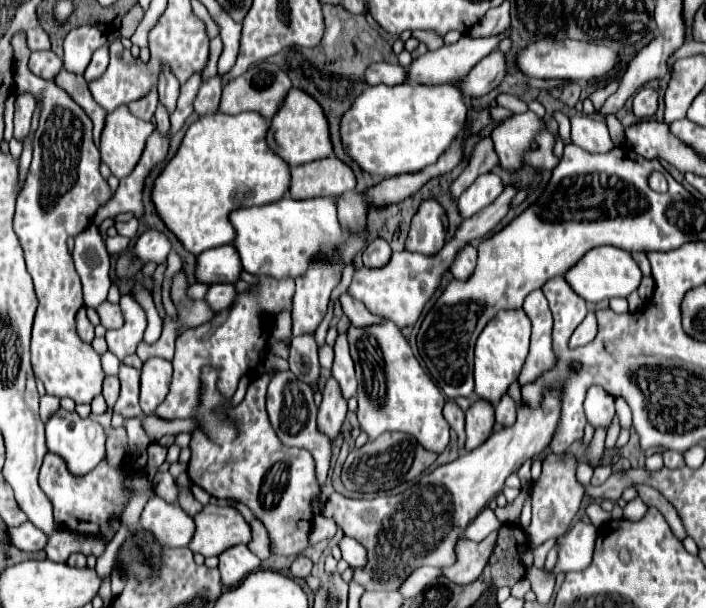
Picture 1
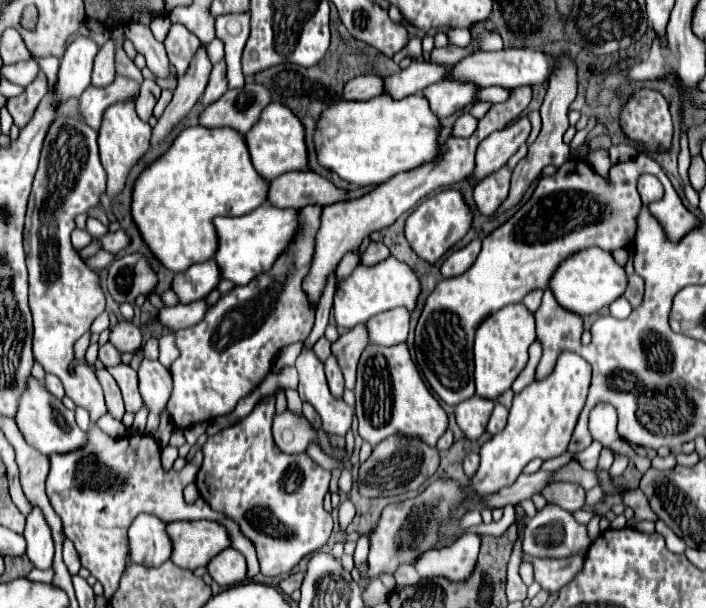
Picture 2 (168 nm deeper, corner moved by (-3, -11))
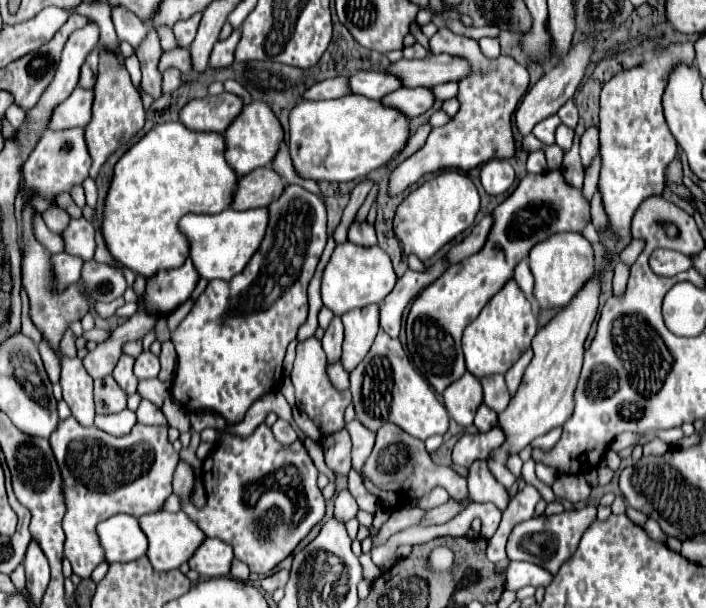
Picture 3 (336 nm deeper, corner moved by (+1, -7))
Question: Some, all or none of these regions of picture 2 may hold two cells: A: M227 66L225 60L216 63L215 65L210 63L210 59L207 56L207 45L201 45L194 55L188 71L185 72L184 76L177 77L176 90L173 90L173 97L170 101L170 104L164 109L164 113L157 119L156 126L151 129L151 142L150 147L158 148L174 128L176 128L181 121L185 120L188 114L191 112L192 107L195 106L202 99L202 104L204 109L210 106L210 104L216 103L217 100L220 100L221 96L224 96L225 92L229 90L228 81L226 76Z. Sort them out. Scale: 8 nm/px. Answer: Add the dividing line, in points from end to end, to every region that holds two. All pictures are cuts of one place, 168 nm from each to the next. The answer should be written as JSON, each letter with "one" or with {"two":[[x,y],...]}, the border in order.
{"A":{"two":[[213,65],[208,81],[201,97]]}}

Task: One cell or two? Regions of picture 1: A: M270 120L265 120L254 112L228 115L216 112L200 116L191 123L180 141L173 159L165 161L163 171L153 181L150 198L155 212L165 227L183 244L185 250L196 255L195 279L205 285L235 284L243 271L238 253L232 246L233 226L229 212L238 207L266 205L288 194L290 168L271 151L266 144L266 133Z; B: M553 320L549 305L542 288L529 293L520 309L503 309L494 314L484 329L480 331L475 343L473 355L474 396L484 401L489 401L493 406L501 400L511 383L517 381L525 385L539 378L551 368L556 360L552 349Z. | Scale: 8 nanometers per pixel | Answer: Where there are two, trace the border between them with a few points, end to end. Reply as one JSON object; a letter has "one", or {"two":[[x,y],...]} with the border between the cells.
{"A":{"two":[[231,244],[221,244],[208,248],[196,255]]},"B":{"two":[[522,307],[530,321],[531,330],[528,352],[523,366],[516,377],[517,380]]}}

